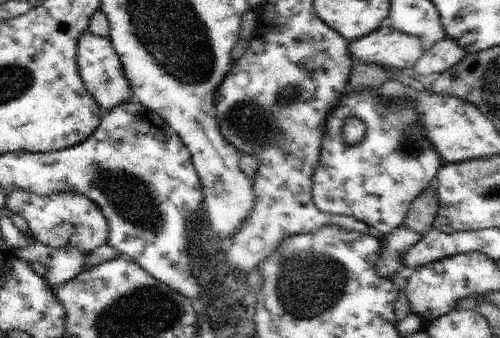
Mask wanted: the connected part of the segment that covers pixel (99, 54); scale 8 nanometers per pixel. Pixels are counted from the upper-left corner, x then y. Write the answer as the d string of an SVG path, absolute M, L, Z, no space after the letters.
M87 30L77 46L77 63L86 90L98 103L102 118L118 105L134 100L122 61L108 37L98 37Z

